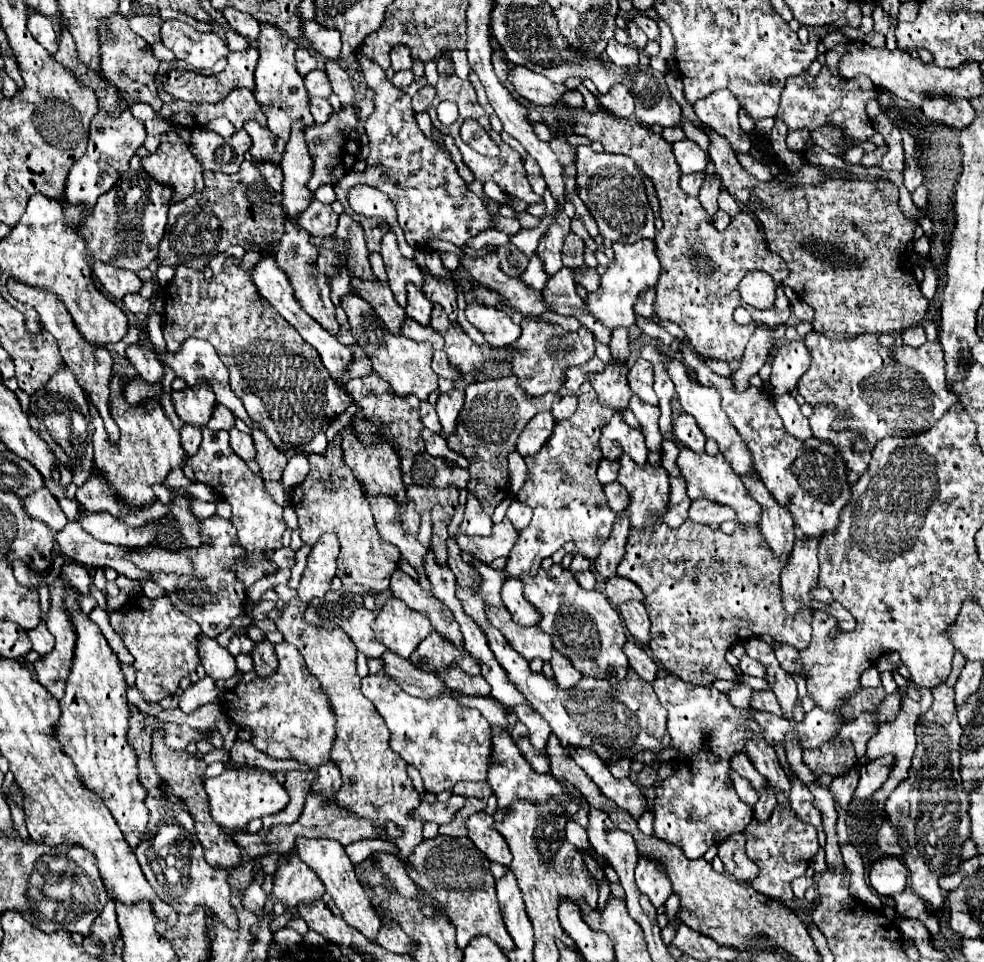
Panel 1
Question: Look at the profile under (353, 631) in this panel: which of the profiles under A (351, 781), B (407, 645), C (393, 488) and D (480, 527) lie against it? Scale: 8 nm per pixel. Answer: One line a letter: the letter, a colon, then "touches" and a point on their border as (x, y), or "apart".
A: touches (349, 638)
B: touches (377, 635)
C: apart
D: apart

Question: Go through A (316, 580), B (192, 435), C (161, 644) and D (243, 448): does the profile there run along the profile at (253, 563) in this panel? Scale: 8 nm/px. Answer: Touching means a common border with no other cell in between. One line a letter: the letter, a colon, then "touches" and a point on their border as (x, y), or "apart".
A: apart
B: touches (199, 445)
C: apart
D: touches (234, 450)

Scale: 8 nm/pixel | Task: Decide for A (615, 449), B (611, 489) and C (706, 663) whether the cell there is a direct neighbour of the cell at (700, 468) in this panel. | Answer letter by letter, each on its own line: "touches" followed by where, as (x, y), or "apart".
A: apart
B: apart
C: touches (748, 524)

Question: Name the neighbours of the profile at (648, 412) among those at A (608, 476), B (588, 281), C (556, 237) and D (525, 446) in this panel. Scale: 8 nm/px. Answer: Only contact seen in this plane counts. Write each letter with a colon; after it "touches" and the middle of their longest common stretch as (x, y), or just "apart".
A: apart
B: apart
C: apart
D: apart

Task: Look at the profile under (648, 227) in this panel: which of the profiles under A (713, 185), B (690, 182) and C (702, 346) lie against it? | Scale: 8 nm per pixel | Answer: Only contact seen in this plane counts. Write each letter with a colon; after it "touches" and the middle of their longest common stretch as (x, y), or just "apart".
A: apart
B: apart
C: touches (628, 157)

